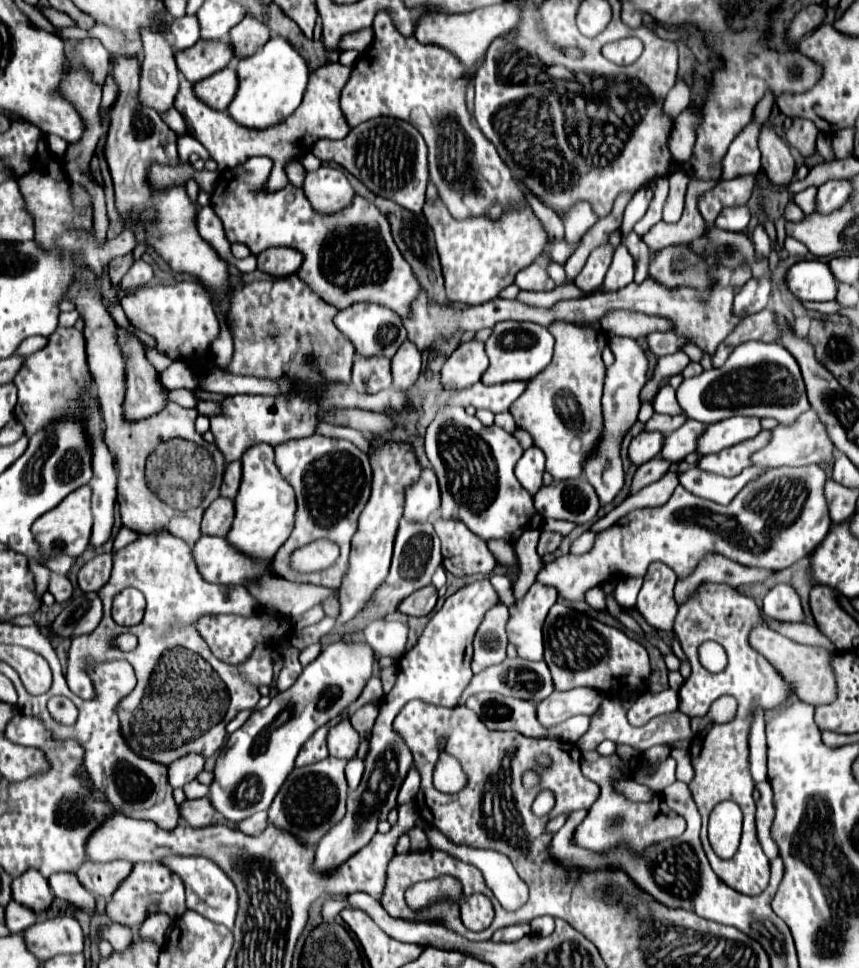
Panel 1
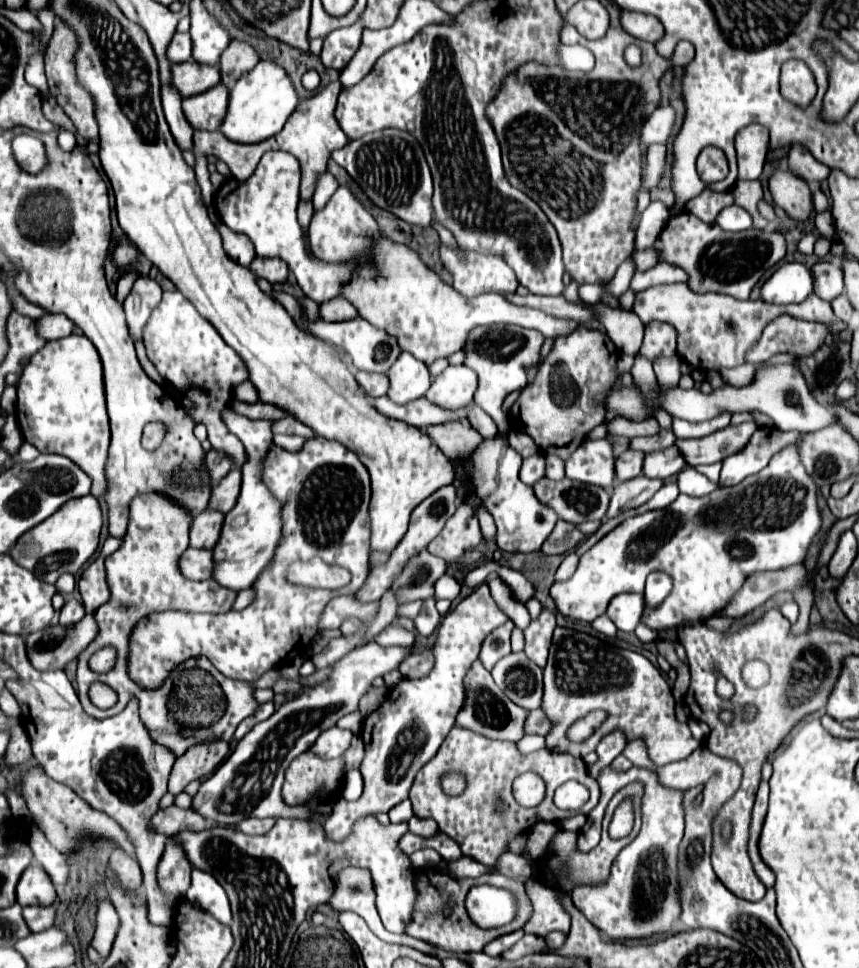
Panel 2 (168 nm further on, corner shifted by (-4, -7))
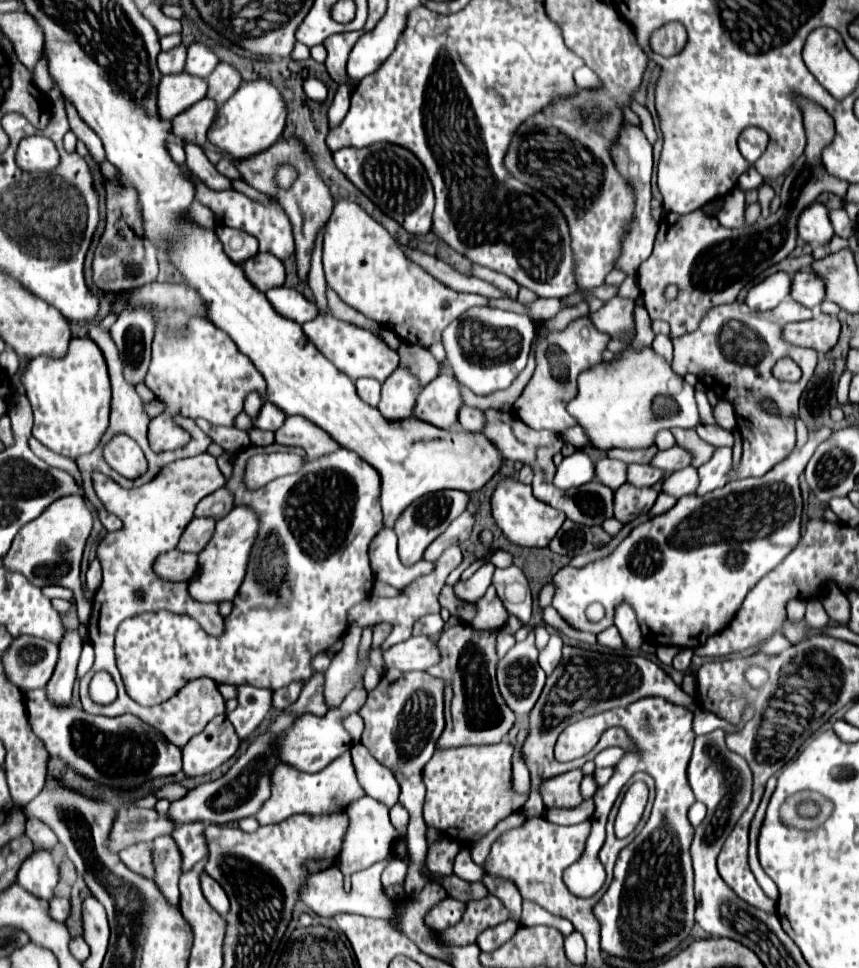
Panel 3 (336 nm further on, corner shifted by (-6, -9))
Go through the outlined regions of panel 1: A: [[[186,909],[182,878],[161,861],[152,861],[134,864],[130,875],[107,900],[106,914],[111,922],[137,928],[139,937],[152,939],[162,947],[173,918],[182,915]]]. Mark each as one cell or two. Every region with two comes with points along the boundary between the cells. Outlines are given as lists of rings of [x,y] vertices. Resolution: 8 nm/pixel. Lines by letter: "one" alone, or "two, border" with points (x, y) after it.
A: two, border (172, 918), (166, 912), (160, 910), (151, 911), (137, 928)

